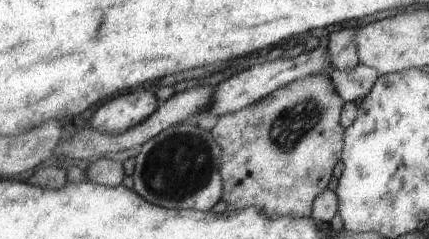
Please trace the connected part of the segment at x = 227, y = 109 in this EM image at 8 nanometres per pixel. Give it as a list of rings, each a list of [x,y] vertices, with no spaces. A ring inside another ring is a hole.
[[[316,46],[314,50],[305,51],[292,59],[280,57],[277,60],[272,60],[272,62],[264,60],[264,62],[249,66],[246,70],[232,75],[216,84],[216,86],[212,86],[212,96],[208,100],[210,104],[208,104],[208,108],[202,114],[206,113],[220,117],[227,113],[238,112],[238,110],[250,106],[250,104],[254,104],[260,98],[268,96],[270,92],[277,90],[280,86],[288,85],[292,80],[303,78],[308,76],[308,74],[322,74],[322,72],[328,74],[332,70],[328,50],[327,48],[322,48],[322,46]]]

